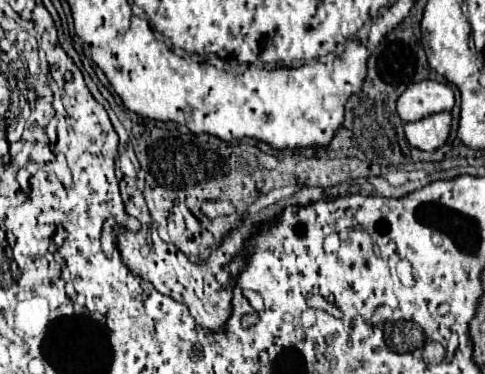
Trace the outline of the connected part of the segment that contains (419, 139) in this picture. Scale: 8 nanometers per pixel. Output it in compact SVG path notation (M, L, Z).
M438 112L416 122L406 122L404 124L406 138L414 148L432 152L448 140L450 122L452 122L450 112Z

